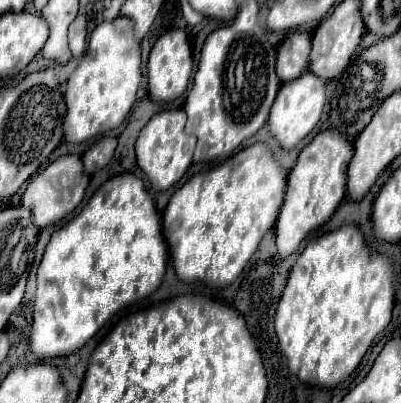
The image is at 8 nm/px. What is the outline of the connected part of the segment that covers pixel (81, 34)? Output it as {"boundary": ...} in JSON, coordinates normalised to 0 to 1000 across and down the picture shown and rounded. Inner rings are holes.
{"boundary":[[[192,42],[187,57],[177,62],[172,77],[172,117],[182,141],[202,141],[212,127],[212,97],[217,97],[217,72],[212,72],[212,42]]]}

